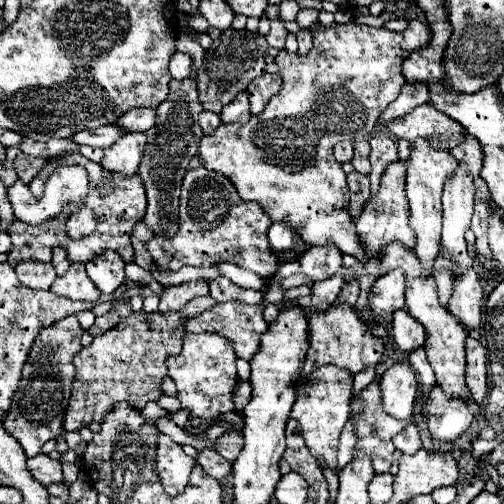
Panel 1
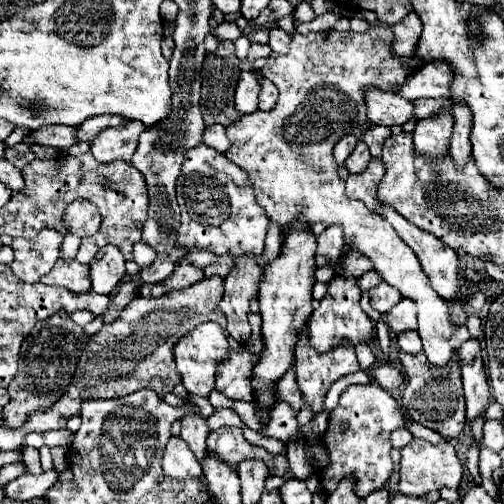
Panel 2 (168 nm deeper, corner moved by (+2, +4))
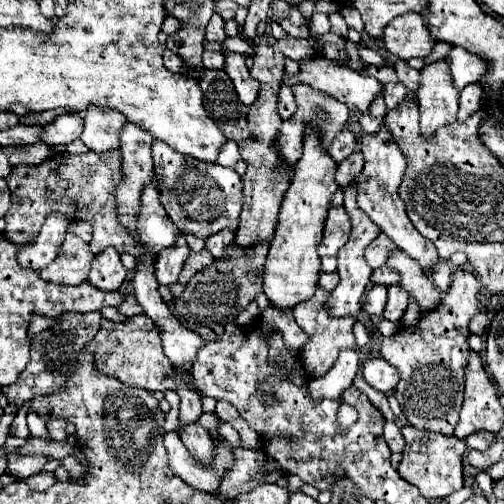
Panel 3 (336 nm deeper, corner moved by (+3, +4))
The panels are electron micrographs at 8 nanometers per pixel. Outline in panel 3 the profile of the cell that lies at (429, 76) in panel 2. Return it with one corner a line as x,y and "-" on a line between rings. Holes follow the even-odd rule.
452,48
446,56
446,64
450,66
450,76
454,80
456,90
478,82
486,72
486,62
468,54
464,48

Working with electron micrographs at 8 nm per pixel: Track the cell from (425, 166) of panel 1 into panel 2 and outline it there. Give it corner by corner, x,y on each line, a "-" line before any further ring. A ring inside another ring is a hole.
443,108
437,114
417,120
413,142
415,152
427,158
443,156
449,150
449,136
453,130
453,116

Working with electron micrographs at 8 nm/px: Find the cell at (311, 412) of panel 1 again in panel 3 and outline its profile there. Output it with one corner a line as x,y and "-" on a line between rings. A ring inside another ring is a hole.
318,288
316,294
308,302
302,302
302,304
292,308
296,324
308,336
308,342
300,350
300,362
302,362
308,375
314,378
324,376
332,368
334,362
338,360
338,354
340,354
342,348
354,348
356,346
354,344
354,334
352,334
352,324
356,320
350,318
350,316
346,316
346,318
328,316
328,312
324,310
324,304
326,304
328,296
330,296
330,292
324,292
324,290

